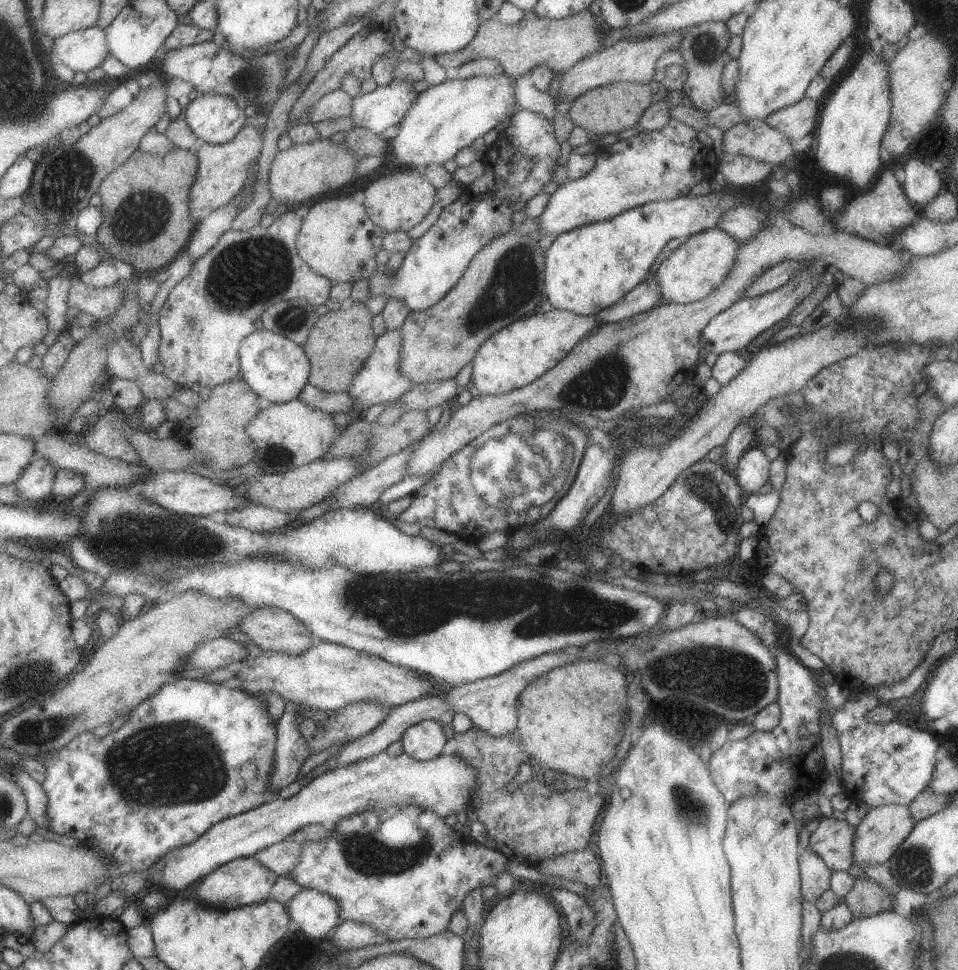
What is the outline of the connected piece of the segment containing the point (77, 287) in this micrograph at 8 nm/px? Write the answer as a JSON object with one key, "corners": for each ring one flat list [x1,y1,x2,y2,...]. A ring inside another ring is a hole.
{"corners":[[77,277,68,296,70,306,78,308,85,317,108,319,124,302,124,290,117,284,112,287,94,287]]}

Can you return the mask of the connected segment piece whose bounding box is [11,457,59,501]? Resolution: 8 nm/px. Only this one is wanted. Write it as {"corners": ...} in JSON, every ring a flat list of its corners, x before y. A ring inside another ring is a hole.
{"corners":[[41,457,35,460,20,481,15,484,24,494,24,497,32,501,41,501,52,494,54,482,58,473,58,466,48,458]]}

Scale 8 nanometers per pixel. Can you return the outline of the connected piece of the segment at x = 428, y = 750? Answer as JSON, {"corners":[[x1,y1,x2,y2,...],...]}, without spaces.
{"corners":[[431,719,408,728,401,740,405,752,420,761,430,761,441,756,447,744,443,726,443,723]]}

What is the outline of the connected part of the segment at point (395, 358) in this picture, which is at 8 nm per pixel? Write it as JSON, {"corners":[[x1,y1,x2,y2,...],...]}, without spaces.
{"corners":[[402,328,386,330,385,334,378,337,375,352,359,371,352,388,349,390,349,393,355,397,359,412,363,412,373,404,394,403,414,387,415,384,411,378,405,376,400,369,403,347,404,332]]}

